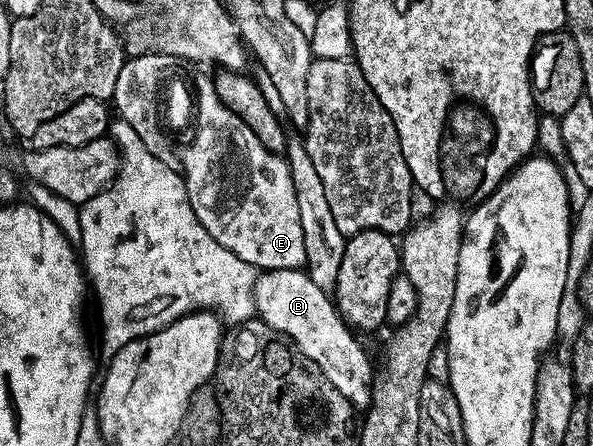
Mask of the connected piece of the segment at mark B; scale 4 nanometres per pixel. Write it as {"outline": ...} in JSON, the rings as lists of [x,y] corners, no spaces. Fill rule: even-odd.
{"outline":[[[305,269],[267,270],[259,273],[254,285],[254,299],[257,317],[306,351],[309,358],[322,369],[324,376],[328,376],[335,388],[350,401],[351,406],[369,407],[372,389],[370,358],[354,339],[355,331],[338,313],[331,295],[316,288]]]}

